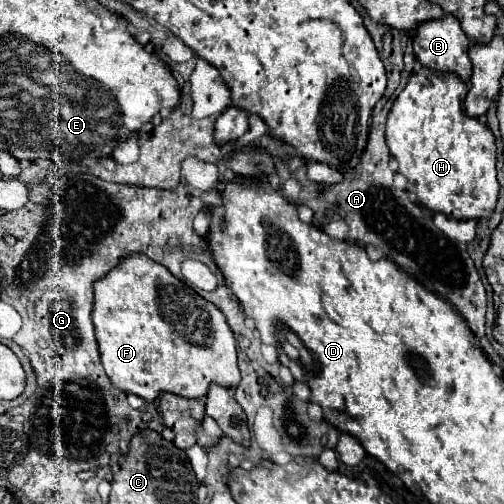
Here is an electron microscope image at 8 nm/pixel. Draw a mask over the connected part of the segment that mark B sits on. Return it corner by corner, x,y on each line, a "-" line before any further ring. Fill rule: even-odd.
446,14
444,18
438,18
438,20
420,22
418,30
414,30
414,54
420,60
420,64
424,68
438,70
438,72
440,70
454,72
462,80
468,80
470,72
472,72
472,64
468,58
468,46
470,46
470,38
460,28
460,22
450,14

